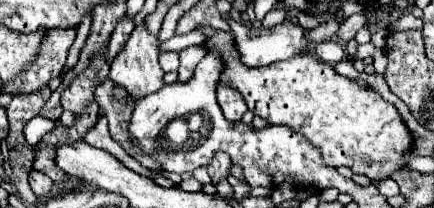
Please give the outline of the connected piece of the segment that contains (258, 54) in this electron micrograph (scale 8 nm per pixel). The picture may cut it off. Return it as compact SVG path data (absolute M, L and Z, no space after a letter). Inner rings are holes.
M234 19L228 23L240 61L246 67L264 67L308 51L306 31L292 21L284 21L272 29L238 25Z

